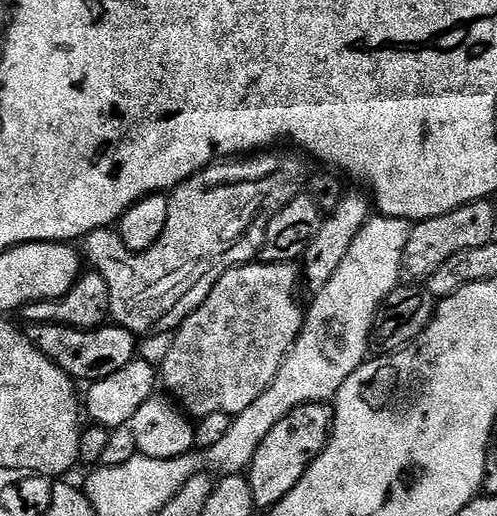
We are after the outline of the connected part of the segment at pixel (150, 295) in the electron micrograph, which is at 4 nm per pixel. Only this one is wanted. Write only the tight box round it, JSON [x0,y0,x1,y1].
[81,152,305,336]

